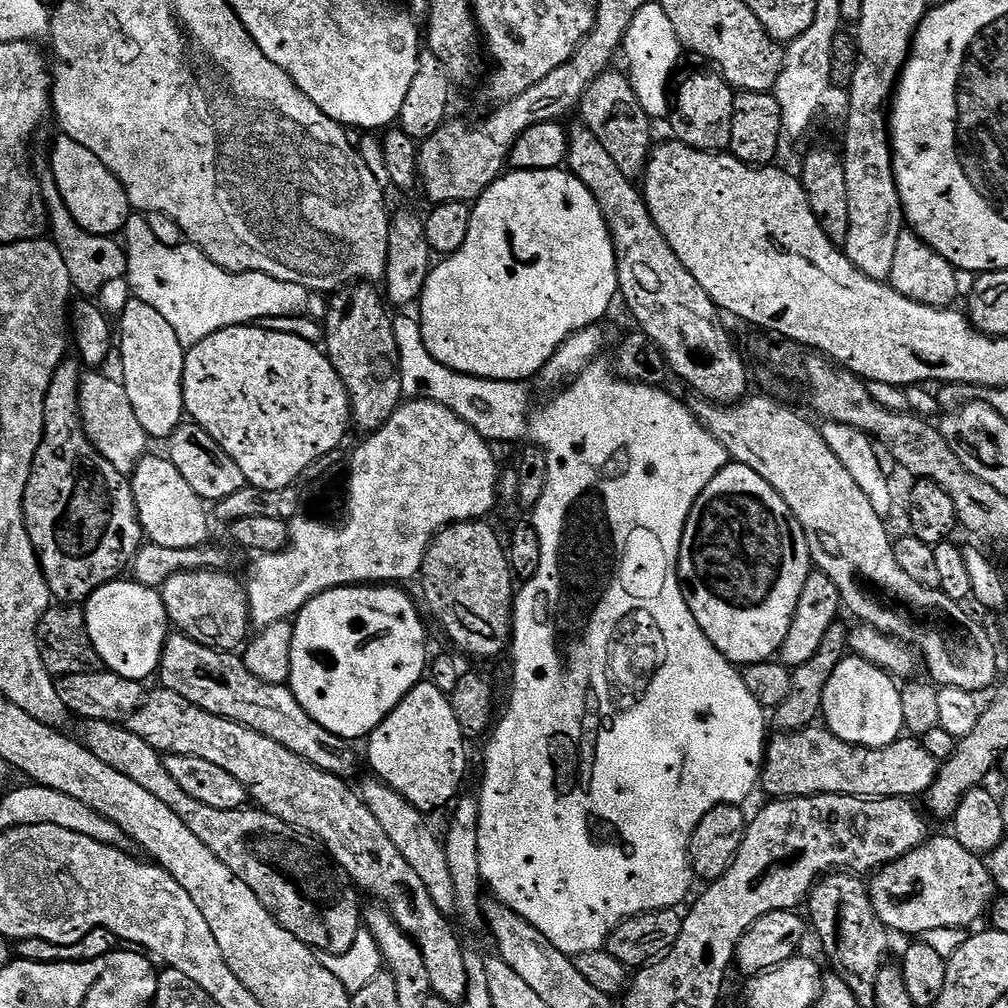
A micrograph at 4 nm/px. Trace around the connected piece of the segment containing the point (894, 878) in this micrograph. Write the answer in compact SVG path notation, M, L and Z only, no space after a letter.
M951 834L935 836L919 844L910 854L879 869L871 877L870 895L874 914L878 914L889 933L901 932L904 936L912 936L908 938L924 938L927 937L924 936L927 932L940 932L943 928L968 928L971 924L978 923L983 916L985 919L986 913L997 899L996 884L990 878L983 859L964 849Z

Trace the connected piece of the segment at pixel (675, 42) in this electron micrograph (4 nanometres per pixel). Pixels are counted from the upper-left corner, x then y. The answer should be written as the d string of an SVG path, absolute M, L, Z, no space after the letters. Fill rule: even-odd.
M650 2L634 14L634 22L630 22L630 30L624 39L622 56L628 59L627 75L632 81L632 89L642 102L646 114L653 121L659 122L660 119L667 117L670 112L670 84L668 79L673 79L678 65L681 63L680 52L682 45L678 34L674 34L674 25L670 18L666 18L666 10L658 2Z

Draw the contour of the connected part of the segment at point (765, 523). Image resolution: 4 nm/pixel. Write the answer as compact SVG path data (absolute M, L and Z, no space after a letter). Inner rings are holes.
M729 462L710 486L702 490L684 524L679 573L686 606L690 606L694 622L702 626L702 634L714 642L731 664L762 664L779 653L786 630L790 630L798 598L802 598L806 578L813 568L806 534L798 518L790 506L782 502L774 486L770 486L766 478L758 478L750 466Z

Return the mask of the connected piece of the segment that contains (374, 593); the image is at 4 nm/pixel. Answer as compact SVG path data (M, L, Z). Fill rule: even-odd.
M345 586L343 588L330 588L327 590L317 591L316 596L308 603L307 606L297 612L294 617L294 642L292 643L292 678L290 687L294 698L302 702L302 710L318 722L330 734L341 736L342 739L349 742L355 742L356 739L367 738L372 735L386 717L402 702L411 688L425 679L426 669L430 664L430 651L428 652L428 636L424 633L424 620L420 617L420 612L416 609L416 604L403 592L400 586Z

